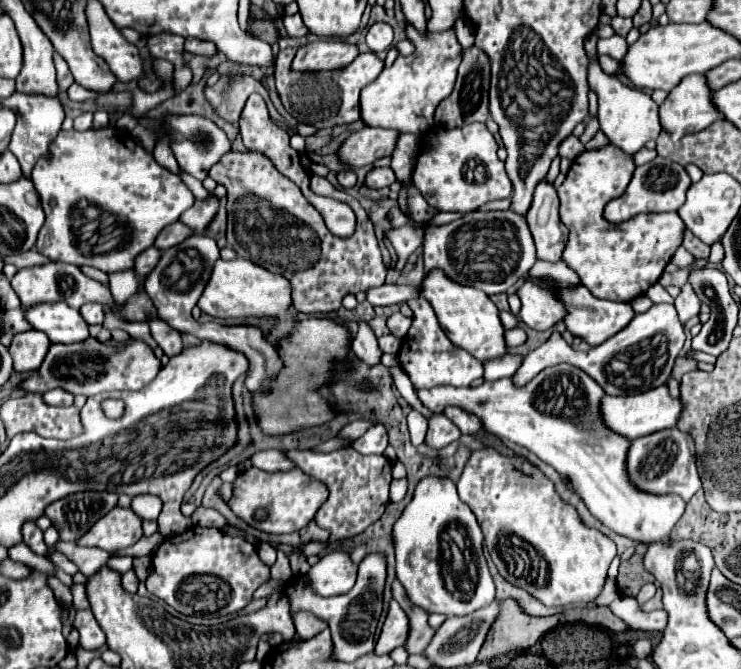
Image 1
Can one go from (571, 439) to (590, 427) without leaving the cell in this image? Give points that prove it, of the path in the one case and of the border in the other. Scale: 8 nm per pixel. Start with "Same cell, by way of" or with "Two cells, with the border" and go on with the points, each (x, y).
Same cell, by way of (581, 434)

